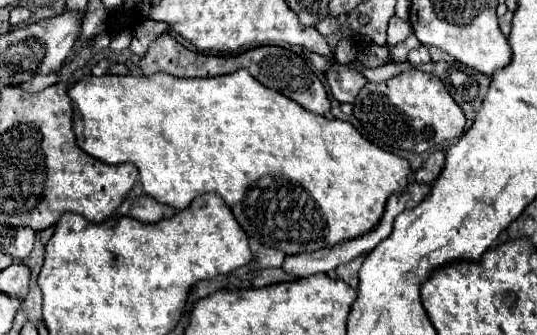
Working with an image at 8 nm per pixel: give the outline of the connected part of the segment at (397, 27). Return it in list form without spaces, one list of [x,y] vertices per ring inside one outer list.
[[[393,16],[393,18],[389,20],[388,24],[387,44],[395,46],[395,44],[403,42],[407,36],[411,36],[413,33],[413,28],[411,28],[411,24],[409,24],[407,20]]]

